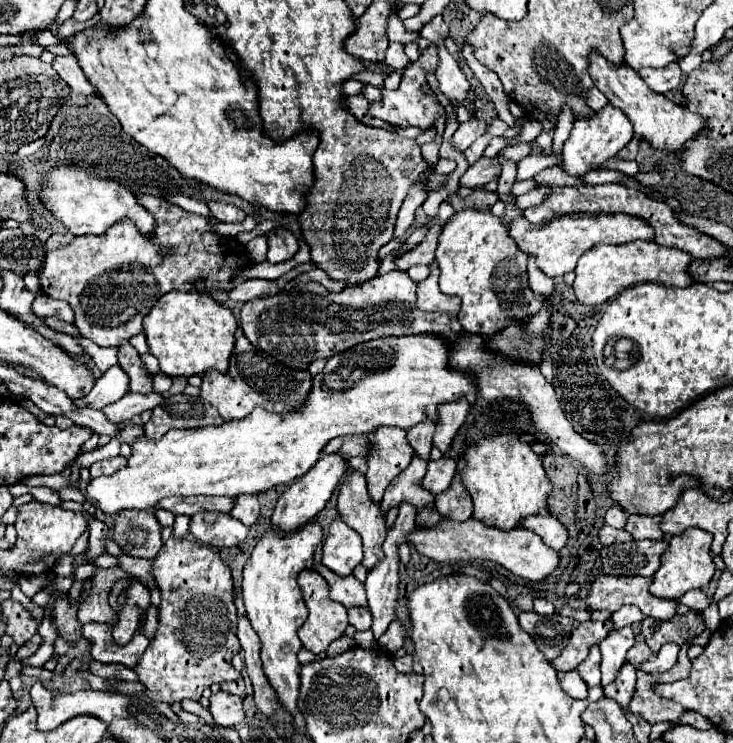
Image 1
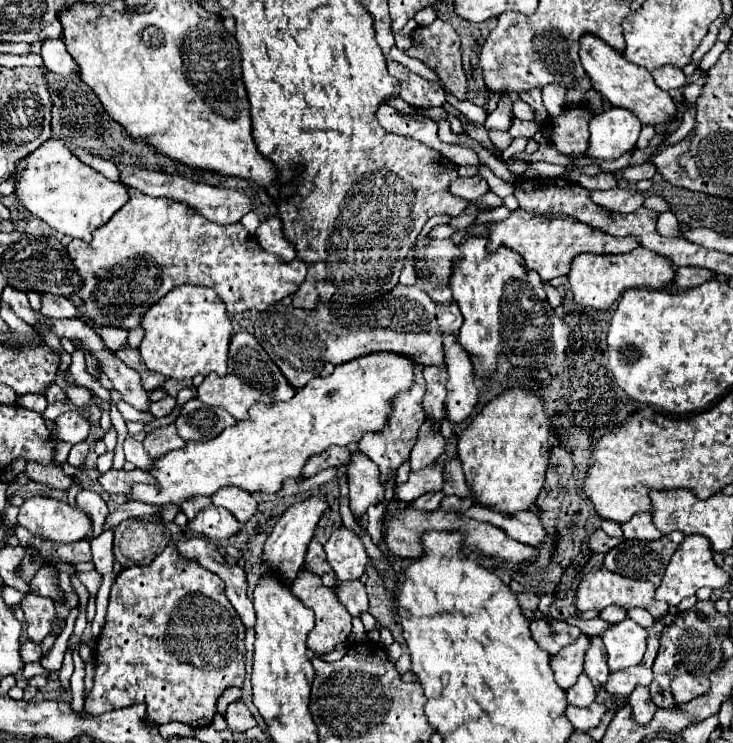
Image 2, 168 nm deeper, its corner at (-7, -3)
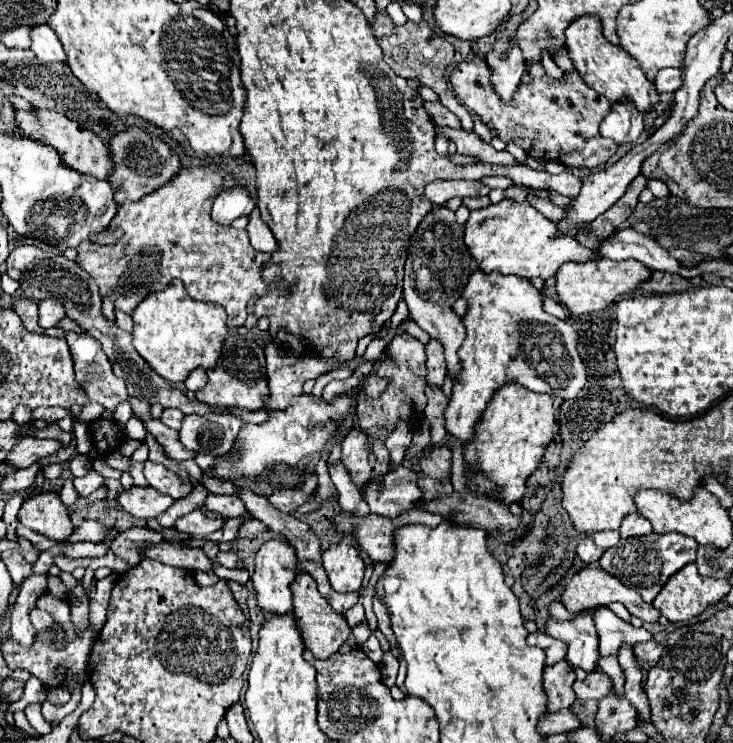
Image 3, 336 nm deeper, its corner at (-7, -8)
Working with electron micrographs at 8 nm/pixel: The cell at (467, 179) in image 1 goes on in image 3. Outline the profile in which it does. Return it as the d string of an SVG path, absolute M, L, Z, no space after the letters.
M435 180L431 184L425 186L425 196L435 204L435 206L443 206L447 204L447 200L451 200L453 196L487 196L489 188L475 180Z

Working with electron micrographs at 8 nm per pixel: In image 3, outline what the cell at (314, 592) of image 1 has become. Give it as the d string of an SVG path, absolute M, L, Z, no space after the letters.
M299 572L297 578L291 582L291 592L293 592L293 614L295 614L297 628L301 630L305 646L315 654L315 658L327 660L331 654L335 654L341 648L341 644L351 634L351 628L347 626L347 622L341 614L333 612L333 608L327 604L327 600L319 594L317 584L309 574Z

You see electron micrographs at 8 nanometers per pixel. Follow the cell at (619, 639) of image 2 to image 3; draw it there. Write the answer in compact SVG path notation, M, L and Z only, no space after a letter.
M599 606L599 610L593 610L593 620L599 634L599 656L617 654L623 642L637 644L641 640L653 638L645 628L633 628L629 622L617 618L607 606Z

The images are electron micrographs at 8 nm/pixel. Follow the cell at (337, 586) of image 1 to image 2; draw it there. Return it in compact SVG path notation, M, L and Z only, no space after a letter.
M313 539L313 541L309 543L307 557L305 557L305 569L317 573L327 587L337 589L337 583L339 583L339 581L333 577L333 569L329 567L327 557L325 557L325 551L323 551L323 547L317 543L317 539Z

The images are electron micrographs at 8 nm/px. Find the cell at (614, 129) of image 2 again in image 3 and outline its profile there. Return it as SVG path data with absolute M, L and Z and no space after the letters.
M621 100L611 106L611 112L603 118L601 136L615 140L617 144L635 142L643 132L643 114L631 100Z

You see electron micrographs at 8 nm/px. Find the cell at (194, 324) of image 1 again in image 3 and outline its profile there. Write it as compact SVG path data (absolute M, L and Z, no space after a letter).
M173 280L167 288L151 292L141 304L131 312L133 318L133 346L149 362L149 366L169 382L185 382L187 376L203 366L205 370L213 368L219 360L223 340L227 338L227 314L219 304L197 302L187 292L181 280Z

